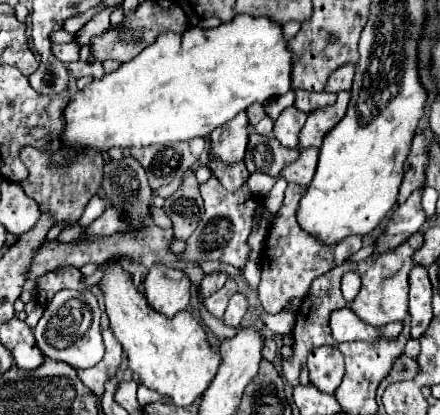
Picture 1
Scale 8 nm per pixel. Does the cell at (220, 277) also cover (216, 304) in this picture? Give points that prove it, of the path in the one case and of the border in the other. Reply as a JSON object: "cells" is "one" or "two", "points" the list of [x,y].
{"cells":"two","points":[[203,299],[209,298],[212,294],[220,291],[220,288],[223,288],[227,279],[229,279]]}

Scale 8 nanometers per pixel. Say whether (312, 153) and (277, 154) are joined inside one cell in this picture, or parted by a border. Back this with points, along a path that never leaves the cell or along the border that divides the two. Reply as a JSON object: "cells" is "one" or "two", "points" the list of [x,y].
{"cells":"two","points":[[279,176],[281,169],[284,168],[284,166],[287,166],[288,164],[295,162],[300,157],[300,148]]}

